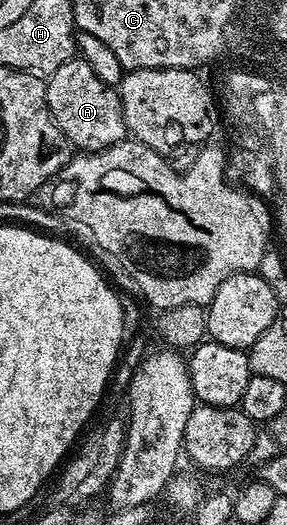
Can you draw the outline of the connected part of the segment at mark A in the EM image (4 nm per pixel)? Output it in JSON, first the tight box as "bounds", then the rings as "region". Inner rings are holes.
{"bounds":[46,58,128,154],"region":[[[81,58],[65,62],[65,66],[58,68],[46,81],[46,86],[51,117],[72,149],[79,148],[75,150],[83,154],[104,152],[106,148],[121,143],[128,135],[118,91],[112,85],[101,82],[101,78],[97,78],[97,74],[93,74]]]}

